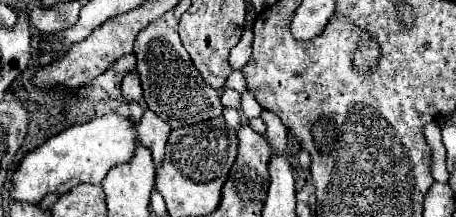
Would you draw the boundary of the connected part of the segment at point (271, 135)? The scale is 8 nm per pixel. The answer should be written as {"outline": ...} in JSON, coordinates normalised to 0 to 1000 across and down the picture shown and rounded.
{"outline":[[[577,507],[577,516],[572,516],[572,553],[577,553],[581,581],[586,581],[581,636],[586,636],[586,654],[594,664],[594,682],[629,710],[629,627],[625,627],[625,581],[621,581],[621,562],[616,562],[603,525],[594,525],[590,507]]]}

